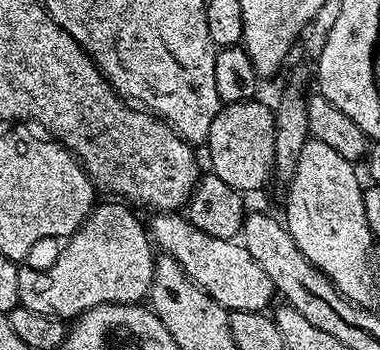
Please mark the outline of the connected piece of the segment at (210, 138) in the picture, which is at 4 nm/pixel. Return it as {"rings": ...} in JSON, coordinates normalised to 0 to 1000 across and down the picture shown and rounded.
{"rings":[[[679,289],[592,294],[568,320],[568,343],[558,343],[558,366],[537,409],[537,426],[553,437],[550,483],[579,503],[589,526],[629,549],[684,540],[697,520],[713,517],[721,483],[724,317]]]}

